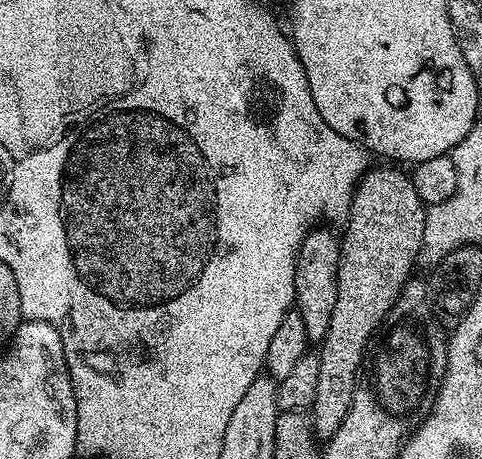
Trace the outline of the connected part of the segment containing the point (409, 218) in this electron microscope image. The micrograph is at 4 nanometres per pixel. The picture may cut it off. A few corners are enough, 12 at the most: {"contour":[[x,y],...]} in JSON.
{"contour":[[367,169],[317,351],[329,440],[368,347],[415,273],[427,207],[405,169]]}

